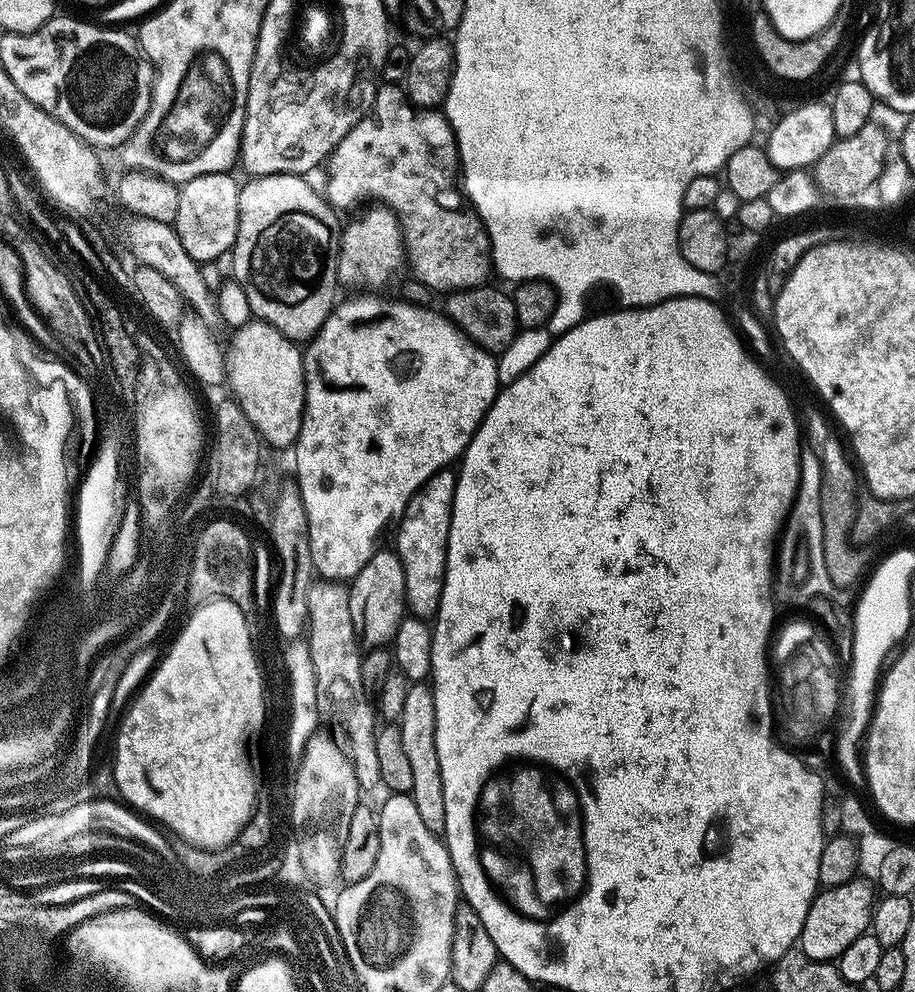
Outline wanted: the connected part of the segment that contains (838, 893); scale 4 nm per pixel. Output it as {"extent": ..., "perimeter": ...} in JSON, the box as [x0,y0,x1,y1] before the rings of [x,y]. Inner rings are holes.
{"extent":[798,878,874,962],"perimeter":[[[857,878],[842,886],[817,891],[806,914],[806,922],[802,926],[802,934],[798,941],[799,951],[812,960],[832,962],[839,958],[842,950],[846,950],[846,946],[850,946],[854,938],[869,931],[874,907],[872,888],[873,885],[869,881]]]}

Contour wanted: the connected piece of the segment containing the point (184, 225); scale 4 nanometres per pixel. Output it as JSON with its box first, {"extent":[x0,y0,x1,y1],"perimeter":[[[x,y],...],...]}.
{"extent":[175,172,241,262],"perimeter":[[[215,172],[202,174],[198,178],[190,178],[179,185],[178,214],[175,230],[182,246],[186,246],[186,254],[197,262],[219,261],[224,255],[231,253],[232,244],[238,234],[238,198],[241,185],[236,184],[232,174]]]}

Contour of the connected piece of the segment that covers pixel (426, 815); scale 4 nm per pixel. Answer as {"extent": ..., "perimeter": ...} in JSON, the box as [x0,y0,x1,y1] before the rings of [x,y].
{"extent":[398,683,446,833],"perimeter":[[[409,683],[398,727],[402,734],[402,746],[406,749],[412,767],[414,786],[410,795],[414,806],[418,806],[418,815],[421,816],[422,822],[426,822],[431,832],[443,833],[446,826],[446,798],[442,796],[442,766],[438,766],[436,749],[434,694],[427,683]]]}

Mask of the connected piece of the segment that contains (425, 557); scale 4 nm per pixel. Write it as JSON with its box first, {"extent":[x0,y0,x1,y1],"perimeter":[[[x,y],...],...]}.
{"extent":[394,467,457,621],"perimeter":[[[451,467],[434,474],[412,495],[404,515],[398,521],[394,551],[402,562],[404,602],[407,611],[419,620],[431,621],[442,602],[442,586],[446,578],[446,554],[452,503],[457,473]]]}

